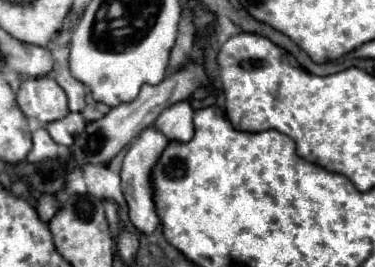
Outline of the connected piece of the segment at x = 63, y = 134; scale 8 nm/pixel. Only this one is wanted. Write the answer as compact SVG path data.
M69 112L65 118L47 124L49 136L51 136L57 144L63 144L63 146L71 146L73 140L75 140L75 136L77 136L83 128L85 128L85 120L83 120L81 114L75 114L75 112Z

